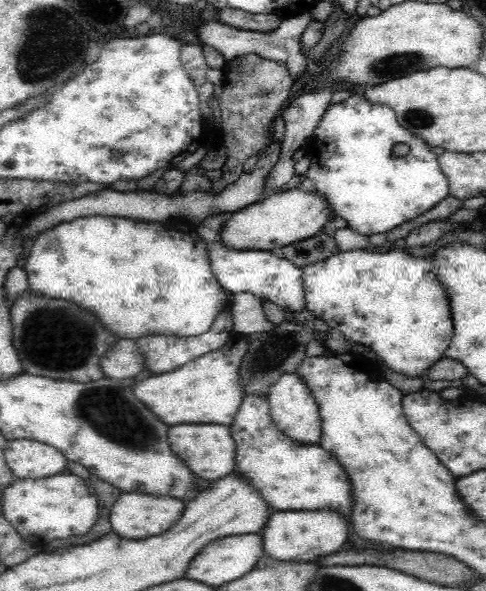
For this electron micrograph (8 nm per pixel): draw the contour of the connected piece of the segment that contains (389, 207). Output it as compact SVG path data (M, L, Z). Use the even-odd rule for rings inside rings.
M362 93L326 109L312 145L306 149L310 157L308 179L314 183L316 195L324 195L332 211L348 223L348 229L364 237L386 235L450 197L448 179L436 163L438 157L430 151L432 147L398 125L394 109L374 105ZM398 143L410 147L406 157L392 155Z

